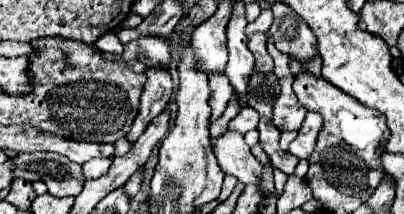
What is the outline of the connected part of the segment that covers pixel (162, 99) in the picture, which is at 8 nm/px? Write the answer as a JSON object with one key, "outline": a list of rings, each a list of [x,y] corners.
{"outline":[[[148,70],[146,72],[146,86],[140,98],[140,110],[138,116],[130,128],[130,132],[126,134],[126,140],[130,144],[134,144],[140,136],[142,130],[146,130],[148,122],[152,122],[168,104],[170,96],[172,96],[172,78],[168,70]]]}

